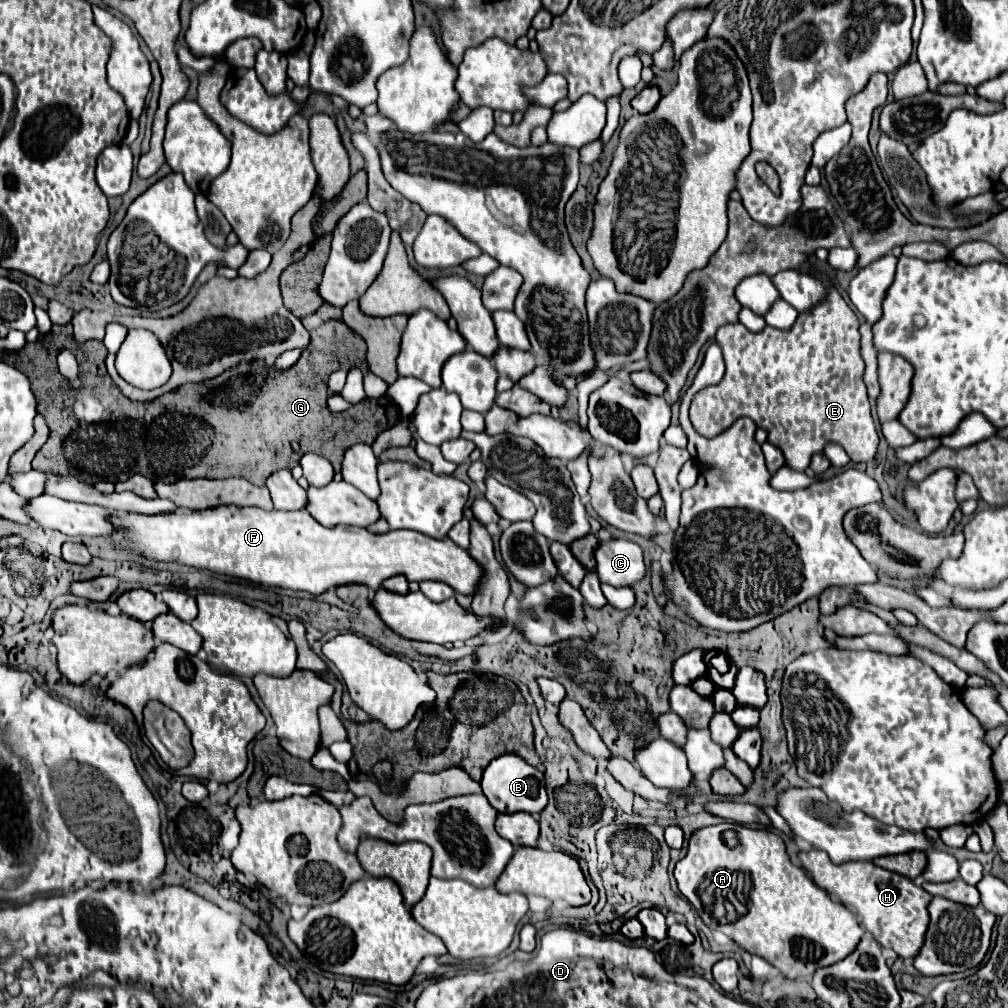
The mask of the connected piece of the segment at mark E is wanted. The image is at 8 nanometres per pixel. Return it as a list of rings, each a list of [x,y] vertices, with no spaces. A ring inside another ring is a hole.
[[[814,270],[812,274],[824,282],[826,298],[814,308],[800,312],[790,330],[766,326],[762,332],[750,332],[742,324],[728,324],[716,332],[716,342],[720,344],[726,362],[726,374],[720,384],[700,390],[690,406],[690,420],[696,432],[706,438],[720,434],[742,416],[752,418],[758,428],[768,432],[768,442],[782,450],[784,464],[798,472],[808,468],[814,454],[824,454],[826,444],[840,444],[852,462],[870,462],[880,440],[862,380],[864,360],[860,356],[860,322],[826,272]]]

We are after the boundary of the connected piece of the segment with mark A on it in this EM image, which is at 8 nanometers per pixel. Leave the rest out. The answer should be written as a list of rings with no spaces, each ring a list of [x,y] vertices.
[[[734,822],[706,826],[692,834],[688,854],[676,864],[674,878],[678,890],[690,900],[708,928],[724,932],[746,952],[762,956],[786,978],[812,976],[816,968],[840,962],[864,936],[854,914],[820,890],[802,868],[794,866],[786,854],[782,838],[770,830],[752,830]]]

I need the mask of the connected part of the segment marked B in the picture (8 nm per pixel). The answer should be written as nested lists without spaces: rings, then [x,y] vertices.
[[[504,754],[504,756],[494,758],[486,766],[480,784],[482,784],[484,796],[500,814],[514,814],[514,812],[536,814],[536,812],[542,812],[548,802],[548,796],[544,790],[544,774],[536,770],[534,766],[526,764],[516,754]]]

